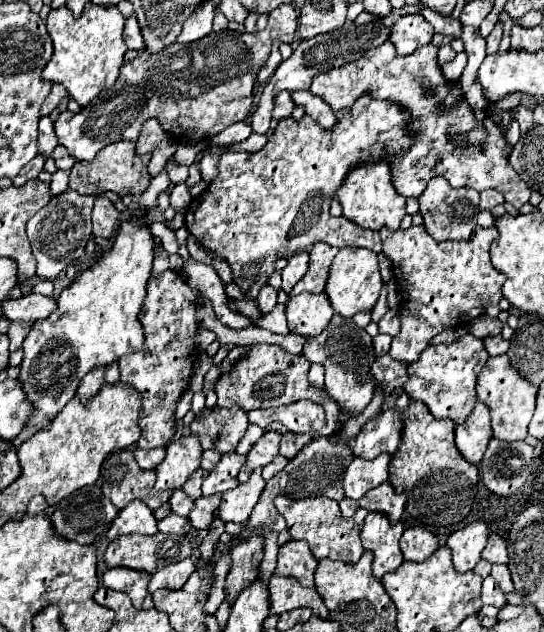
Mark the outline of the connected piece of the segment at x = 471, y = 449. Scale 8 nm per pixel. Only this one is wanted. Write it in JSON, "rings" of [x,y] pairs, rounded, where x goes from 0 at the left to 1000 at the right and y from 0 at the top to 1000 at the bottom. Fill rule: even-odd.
{"rings":[[[877,636],[862,661],[840,674],[836,699],[855,728],[881,734],[903,696],[903,658],[888,636]]]}

